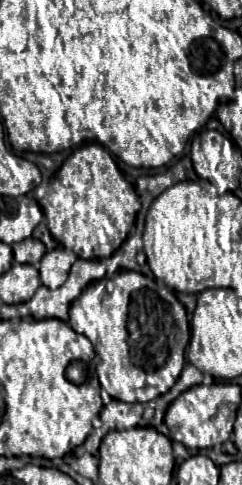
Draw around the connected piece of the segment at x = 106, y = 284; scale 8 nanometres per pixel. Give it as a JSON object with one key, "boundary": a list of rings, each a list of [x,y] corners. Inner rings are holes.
{"boundary":[[[118,272],[112,278],[104,278],[98,282],[92,282],[72,304],[68,326],[74,332],[82,332],[96,348],[96,354],[100,358],[98,362],[98,378],[106,386],[112,398],[128,404],[146,404],[156,400],[158,396],[166,394],[176,378],[180,376],[184,368],[184,356],[186,346],[190,338],[190,326],[188,316],[182,304],[176,300],[176,296],[170,290],[154,290],[150,286],[140,288],[140,274],[136,272]]]}

